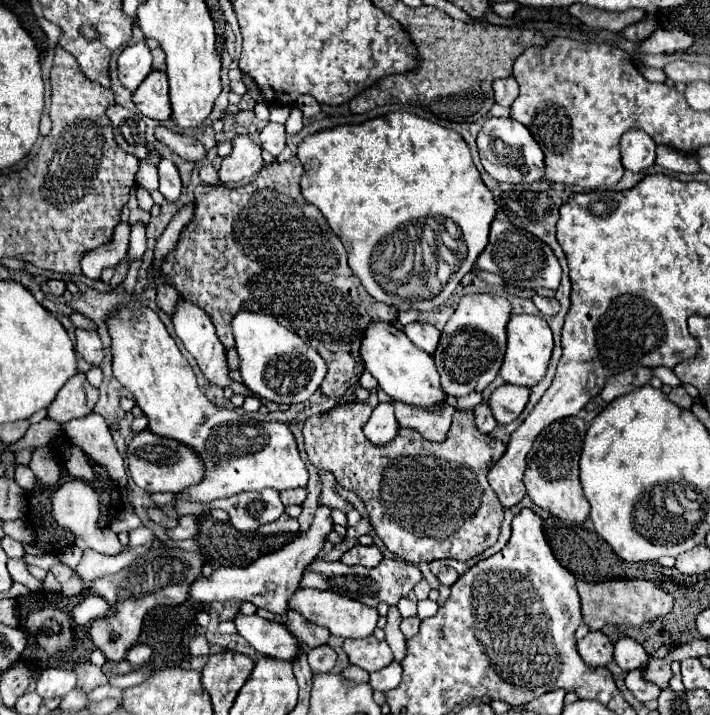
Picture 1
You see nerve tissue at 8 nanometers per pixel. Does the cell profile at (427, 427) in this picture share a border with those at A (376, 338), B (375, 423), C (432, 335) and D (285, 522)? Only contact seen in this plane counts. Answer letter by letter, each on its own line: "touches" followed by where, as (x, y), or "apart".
A: touches (421, 408)
B: touches (395, 415)
C: apart
D: apart

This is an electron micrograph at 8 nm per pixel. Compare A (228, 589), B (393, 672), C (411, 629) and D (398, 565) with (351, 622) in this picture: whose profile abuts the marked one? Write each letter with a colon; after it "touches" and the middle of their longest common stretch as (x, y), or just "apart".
A: touches (289, 597)
B: apart
C: apart
D: touches (339, 594)

